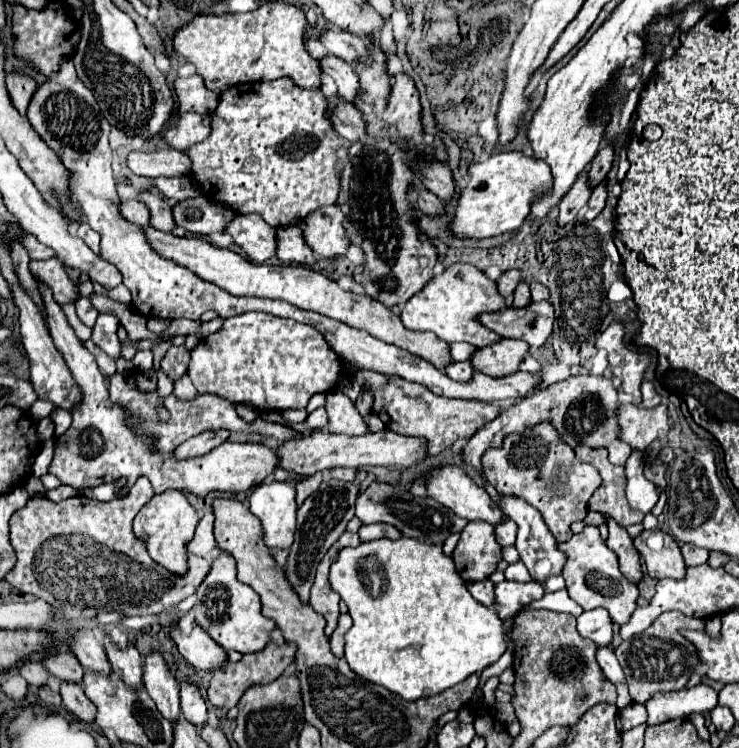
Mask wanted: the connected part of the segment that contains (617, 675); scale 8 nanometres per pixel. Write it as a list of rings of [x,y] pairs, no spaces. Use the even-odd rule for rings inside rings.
[[[598,648],[596,652],[596,658],[598,658],[598,664],[604,672],[604,676],[614,682],[614,684],[626,684],[626,676],[622,672],[622,666],[618,664],[614,652],[610,648]]]

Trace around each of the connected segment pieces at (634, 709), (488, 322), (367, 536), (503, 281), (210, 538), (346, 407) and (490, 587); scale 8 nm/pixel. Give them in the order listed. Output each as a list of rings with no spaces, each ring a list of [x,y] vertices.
[[[632,704],[632,706],[626,706],[618,712],[616,716],[616,728],[620,732],[628,732],[630,728],[634,726],[640,726],[646,722],[646,708],[642,704]]]
[[[548,300],[532,302],[526,308],[482,314],[480,322],[502,338],[520,338],[530,346],[542,346],[554,328],[554,306]]]
[[[366,524],[360,526],[358,536],[362,542],[370,542],[370,540],[378,540],[378,538],[390,538],[390,540],[398,540],[402,534],[398,532],[398,528],[394,528],[392,524]]]
[[[508,270],[498,278],[498,290],[502,296],[512,296],[514,288],[518,286],[518,280],[526,280],[526,276],[520,270]]]
[[[206,512],[202,516],[202,520],[198,522],[198,526],[196,526],[194,540],[190,540],[190,544],[186,544],[188,554],[206,556],[216,546],[214,534],[212,534],[212,526],[214,526],[214,514],[212,512]]]
[[[342,390],[328,392],[326,412],[328,412],[328,432],[330,434],[360,436],[368,432],[366,422],[362,420],[354,402]]]
[[[492,580],[472,582],[472,584],[468,584],[468,590],[474,596],[474,600],[478,600],[480,604],[494,606],[494,582]]]

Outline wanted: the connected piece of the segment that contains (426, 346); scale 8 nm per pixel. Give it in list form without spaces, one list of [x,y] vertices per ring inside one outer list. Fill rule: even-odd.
[[[144,226],[142,228],[148,244],[164,258],[178,262],[180,266],[196,272],[198,276],[202,276],[208,282],[218,284],[220,288],[224,288],[226,292],[234,294],[234,296],[258,296],[258,298],[274,298],[274,300],[284,300],[288,304],[294,304],[298,308],[304,310],[312,310],[318,314],[324,314],[328,318],[340,320],[348,326],[354,326],[358,330],[364,330],[380,340],[386,340],[388,344],[396,344],[398,348],[408,350],[410,354],[416,354],[420,358],[424,358],[426,362],[438,366],[438,370],[444,370],[446,364],[452,364],[452,356],[450,356],[450,346],[444,340],[438,340],[438,336],[430,334],[430,332],[412,332],[408,330],[400,316],[396,316],[390,308],[386,308],[380,300],[374,300],[370,296],[360,296],[354,292],[346,292],[342,290],[334,280],[326,278],[320,272],[314,272],[306,266],[298,266],[298,264],[254,264],[248,258],[228,250],[228,248],[218,248],[214,244],[210,244],[204,238],[178,238],[174,234],[166,234],[160,232],[156,228]]]

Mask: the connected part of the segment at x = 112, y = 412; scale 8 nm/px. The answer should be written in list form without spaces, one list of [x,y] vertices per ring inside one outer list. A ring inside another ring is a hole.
[[[40,286],[40,294],[44,298],[44,306],[48,312],[50,336],[56,348],[62,352],[66,366],[70,374],[74,374],[74,382],[78,384],[82,392],[82,400],[70,410],[72,414],[70,428],[64,434],[56,436],[54,458],[48,468],[48,472],[54,474],[62,484],[68,484],[80,492],[80,490],[96,488],[100,484],[106,484],[124,476],[128,480],[128,486],[122,490],[120,496],[126,496],[128,488],[136,482],[138,476],[148,476],[156,494],[162,494],[164,490],[174,488],[174,490],[188,490],[192,494],[206,496],[208,492],[214,492],[214,490],[230,492],[230,494],[244,492],[248,488],[262,484],[266,476],[274,474],[274,470],[278,468],[278,458],[276,458],[276,452],[266,444],[224,442],[216,446],[212,452],[198,458],[190,458],[190,460],[176,460],[174,456],[150,454],[148,444],[144,444],[140,438],[136,438],[136,434],[132,434],[130,428],[126,428],[124,410],[110,402],[106,378],[98,370],[94,356],[76,338],[60,306],[52,300],[50,290]]]

